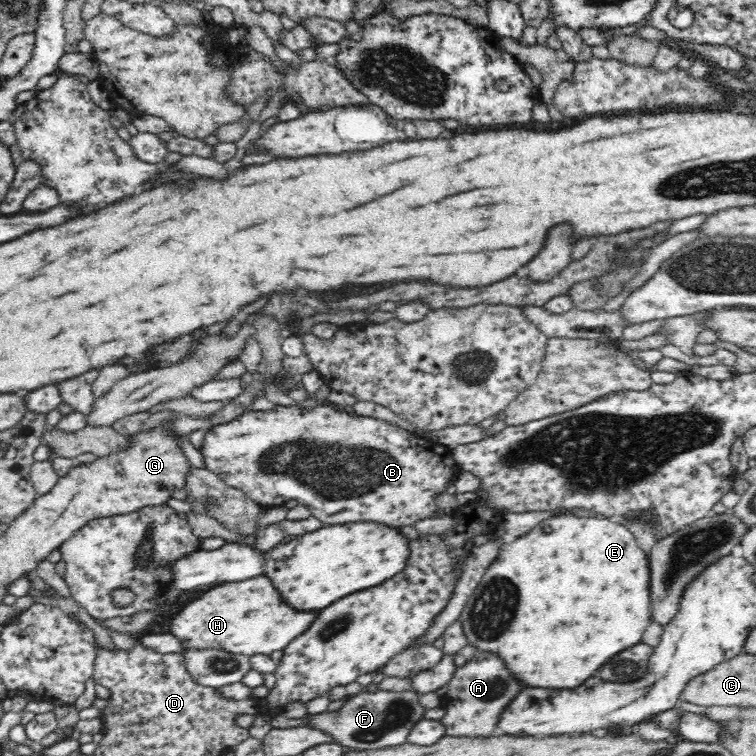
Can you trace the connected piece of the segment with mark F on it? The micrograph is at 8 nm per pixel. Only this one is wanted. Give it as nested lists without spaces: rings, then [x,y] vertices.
[[[363,689],[358,694],[350,696],[339,710],[327,710],[319,714],[308,713],[301,719],[304,720],[304,726],[326,733],[334,742],[348,748],[378,750],[386,746],[400,746],[408,740],[412,726],[426,717],[426,708],[420,704],[419,696],[415,690],[378,689],[369,692]]]

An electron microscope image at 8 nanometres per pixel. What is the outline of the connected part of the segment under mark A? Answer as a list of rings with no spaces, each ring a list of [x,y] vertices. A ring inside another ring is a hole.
[[[479,652],[476,658],[456,669],[455,675],[447,684],[443,706],[446,709],[441,723],[446,726],[448,736],[490,736],[498,726],[502,710],[518,694],[520,686],[510,678],[502,658],[490,652]]]

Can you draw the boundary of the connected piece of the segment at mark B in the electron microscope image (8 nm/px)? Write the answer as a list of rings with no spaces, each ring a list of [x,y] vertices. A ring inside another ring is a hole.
[[[328,403],[321,404],[314,410],[304,410],[298,406],[280,406],[272,412],[247,412],[230,422],[216,425],[205,432],[204,442],[198,449],[202,453],[204,468],[216,474],[228,486],[242,491],[254,502],[266,507],[281,507],[289,500],[298,500],[300,505],[306,505],[310,509],[311,516],[320,520],[325,525],[343,525],[356,522],[374,522],[389,527],[410,526],[420,520],[428,518],[437,510],[435,502],[436,492],[445,492],[446,484],[455,480],[460,471],[454,461],[453,452],[432,440],[424,440],[418,435],[412,435],[407,430],[398,428],[376,418],[368,416],[350,416],[346,412],[334,410]]]

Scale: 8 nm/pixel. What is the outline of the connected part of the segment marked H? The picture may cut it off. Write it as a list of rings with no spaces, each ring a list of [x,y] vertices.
[[[260,574],[254,578],[248,578],[244,582],[222,583],[208,592],[204,592],[200,598],[184,606],[170,622],[169,632],[180,639],[182,651],[190,650],[224,650],[230,654],[243,656],[271,655],[277,650],[285,648],[302,632],[308,630],[308,626],[314,622],[316,612],[294,612],[288,608],[278,592],[274,590],[270,578]]]

